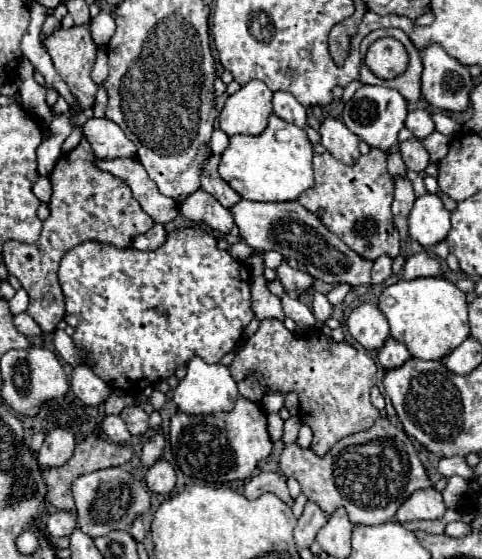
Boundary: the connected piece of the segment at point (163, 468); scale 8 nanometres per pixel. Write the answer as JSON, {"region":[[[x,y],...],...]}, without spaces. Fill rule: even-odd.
{"region":[[[159,458],[153,466],[149,466],[145,480],[149,490],[157,494],[169,494],[175,488],[175,468],[165,458]]]}

